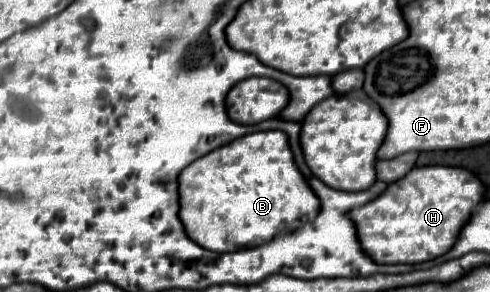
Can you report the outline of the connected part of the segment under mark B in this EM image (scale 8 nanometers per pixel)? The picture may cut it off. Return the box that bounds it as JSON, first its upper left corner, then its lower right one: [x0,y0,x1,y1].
[180,131,320,253]

